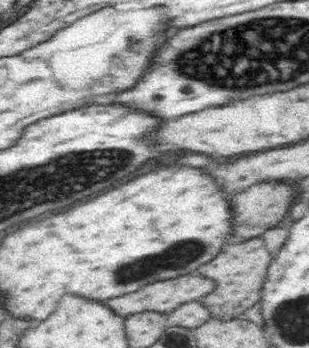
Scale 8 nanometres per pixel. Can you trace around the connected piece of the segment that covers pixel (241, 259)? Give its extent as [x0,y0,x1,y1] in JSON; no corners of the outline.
[199,236,272,321]

